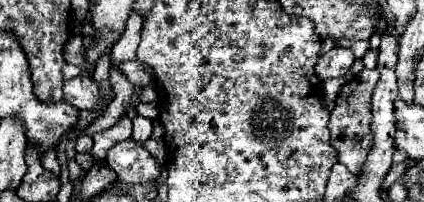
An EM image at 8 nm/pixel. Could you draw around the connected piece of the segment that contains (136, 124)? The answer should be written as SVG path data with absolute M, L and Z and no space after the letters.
M137 115L137 117L133 119L133 135L131 135L131 139L137 141L137 143L143 143L143 141L151 139L151 129L153 129L151 119Z

